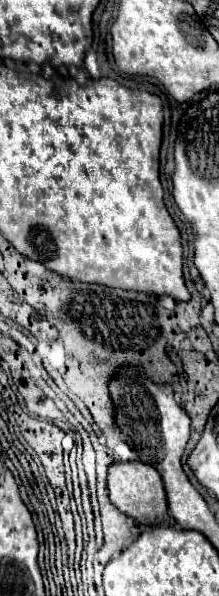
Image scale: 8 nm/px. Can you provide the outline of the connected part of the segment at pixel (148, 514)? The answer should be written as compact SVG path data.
M126 461L126 463L114 463L108 469L108 493L112 505L122 511L124 515L136 519L138 523L144 525L160 525L168 511L168 501L166 501L166 491L160 473L142 461Z

